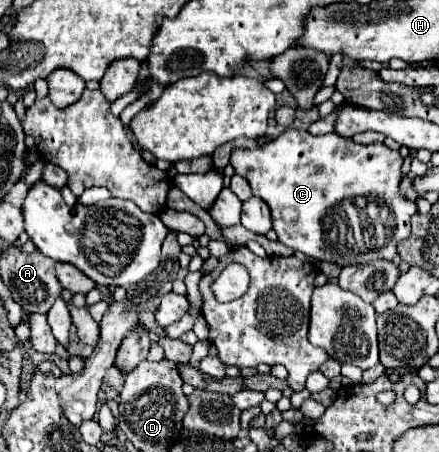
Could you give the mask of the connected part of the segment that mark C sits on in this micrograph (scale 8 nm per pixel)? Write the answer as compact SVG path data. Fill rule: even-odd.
M286 129L280 137L258 149L232 149L230 157L234 171L248 179L254 197L270 207L274 231L282 245L342 267L364 263L360 261L362 251L356 247L354 237L344 237L342 231L336 231L334 211L346 199L358 195L382 199L396 217L392 239L374 251L374 259L392 261L396 257L396 243L410 237L410 217L418 213L418 207L400 191L402 161L402 155L388 149L384 143L358 145L338 133L312 135L298 129Z

